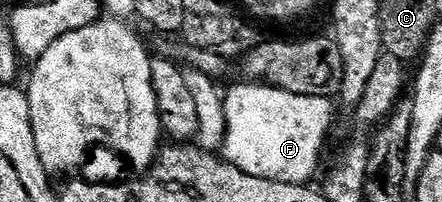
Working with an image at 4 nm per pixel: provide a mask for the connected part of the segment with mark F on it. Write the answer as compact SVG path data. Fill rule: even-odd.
M244 84L236 86L223 95L227 135L224 137L223 153L227 161L233 162L242 172L259 178L273 178L279 182L308 184L316 174L328 129L332 126L332 98L302 96L279 86L267 84Z

